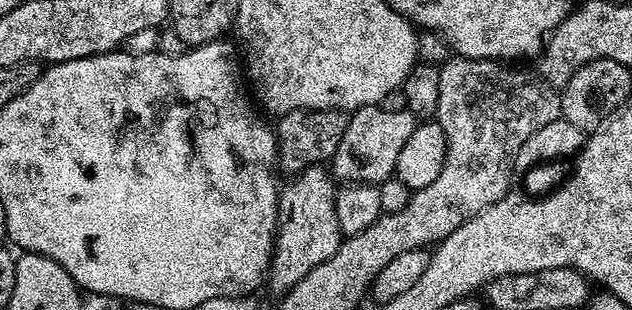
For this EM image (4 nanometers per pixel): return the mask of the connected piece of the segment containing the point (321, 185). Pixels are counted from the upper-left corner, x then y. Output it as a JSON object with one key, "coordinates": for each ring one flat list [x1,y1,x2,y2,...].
{"coordinates":[[312,165,304,167,298,175,294,176,291,183,282,184,279,193,279,216,275,222,275,248,271,254,271,266,267,268,266,286,272,287,278,293,290,291,297,281,301,281,317,265,329,261,333,253,337,253,339,244,345,236,337,225,337,205,335,204,335,192,337,190,336,180,330,170,323,165]]}

